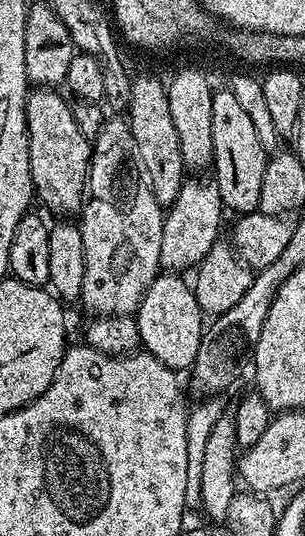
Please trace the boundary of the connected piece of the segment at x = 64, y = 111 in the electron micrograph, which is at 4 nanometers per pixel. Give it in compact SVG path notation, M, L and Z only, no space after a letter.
M38 87L26 98L28 123L28 167L37 200L58 215L81 214L90 176L92 141L80 131L71 102L50 87Z

